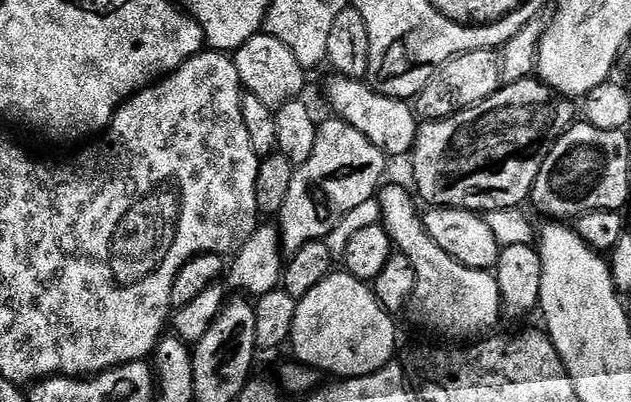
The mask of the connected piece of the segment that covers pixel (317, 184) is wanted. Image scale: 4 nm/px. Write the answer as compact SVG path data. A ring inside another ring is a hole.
M331 118L319 125L314 138L314 154L292 173L290 191L278 213L278 227L283 251L291 254L302 250L306 242L327 241L328 235L350 210L362 206L381 191L386 153L370 142L345 120Z

